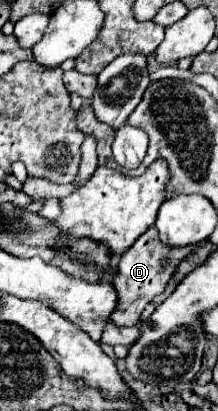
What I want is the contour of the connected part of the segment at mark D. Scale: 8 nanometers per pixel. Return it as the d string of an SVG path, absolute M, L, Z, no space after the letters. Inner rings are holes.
M150 226L128 248L128 252L122 254L122 258L118 262L118 274L114 278L114 288L118 288L118 296L122 296L122 308L118 308L118 312L114 312L114 316L112 316L114 324L116 326L136 326L140 322L140 314L146 308L146 304L166 288L176 266L192 250L194 250L194 246L190 246L190 248L166 248L158 240L158 230L154 226Z

